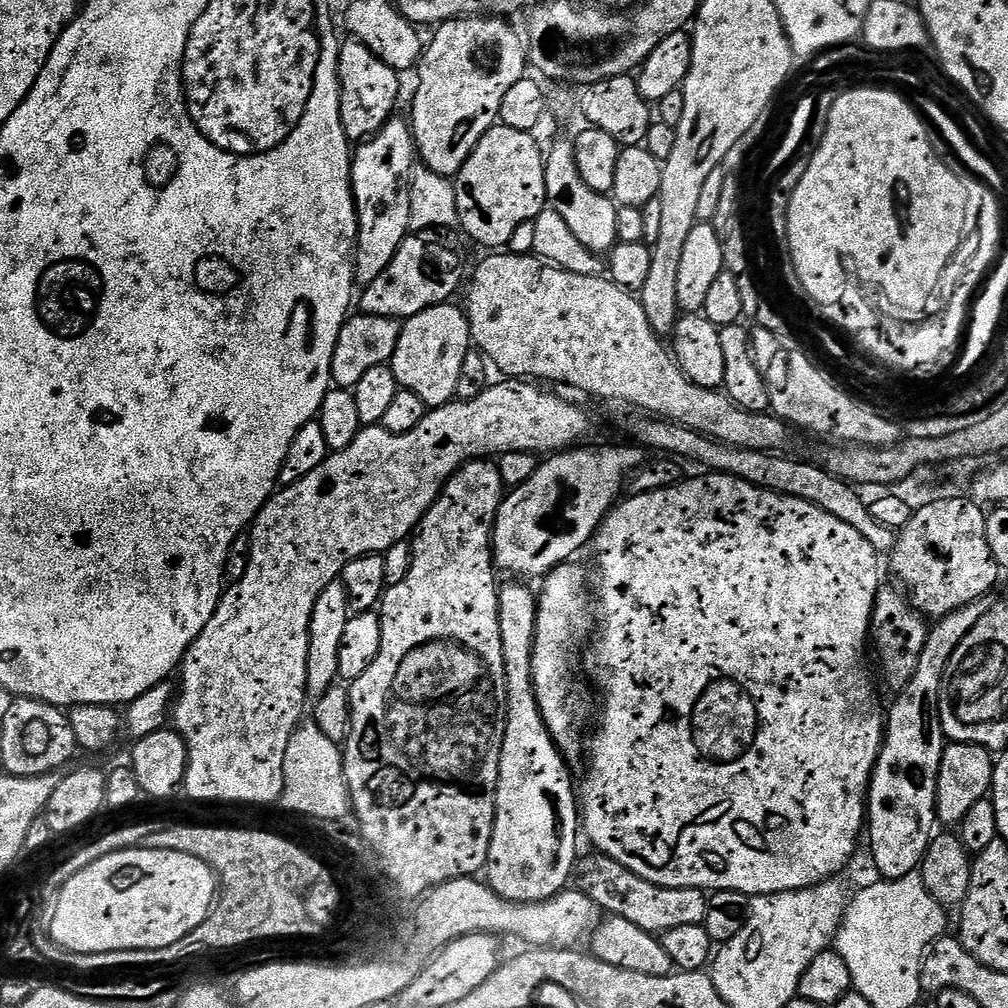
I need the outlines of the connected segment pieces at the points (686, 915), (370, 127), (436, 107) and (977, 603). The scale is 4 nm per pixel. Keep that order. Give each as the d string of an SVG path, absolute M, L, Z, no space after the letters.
M603 854L581 855L574 869L575 891L586 894L590 902L600 907L601 913L608 916L626 918L626 922L634 922L642 930L653 934L663 934L678 926L694 926L703 924L710 899L703 888L667 888L654 882L646 882L634 870L626 870L622 862L614 862L614 858Z
M348 38L340 45L340 101L342 126L349 141L363 142L376 135L386 121L393 119L400 100L401 73L382 62L361 40Z
M463 16L460 20L447 20L439 25L427 41L420 57L418 73L420 81L416 84L416 97L412 100L412 136L416 140L416 151L423 167L439 176L454 178L462 170L466 158L478 146L482 134L496 127L500 118L502 98L510 91L514 82L525 79L524 67L530 61L525 41L508 25L509 21L494 16Z
M991 595L983 596L970 602L970 606L962 606L939 617L931 625L922 658L918 658L918 670L914 670L914 678L910 678L903 692L895 697L892 709L887 709L884 742L880 746L876 768L872 771L866 809L866 836L872 839L872 860L885 880L906 878L906 874L917 871L932 844L937 831L935 828L938 828L938 770L946 743L940 721L940 691L944 685L944 672L962 638L978 626L978 622L992 609L993 603Z

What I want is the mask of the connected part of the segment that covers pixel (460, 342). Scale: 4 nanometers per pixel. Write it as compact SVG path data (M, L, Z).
M455 303L435 304L422 314L414 314L403 321L398 338L398 346L394 350L390 366L394 370L394 378L398 378L401 389L406 392L418 394L422 402L429 408L440 408L444 404L450 404L457 399L456 391L462 373L463 363L473 347L472 331L468 325L468 318L463 307L455 308Z

